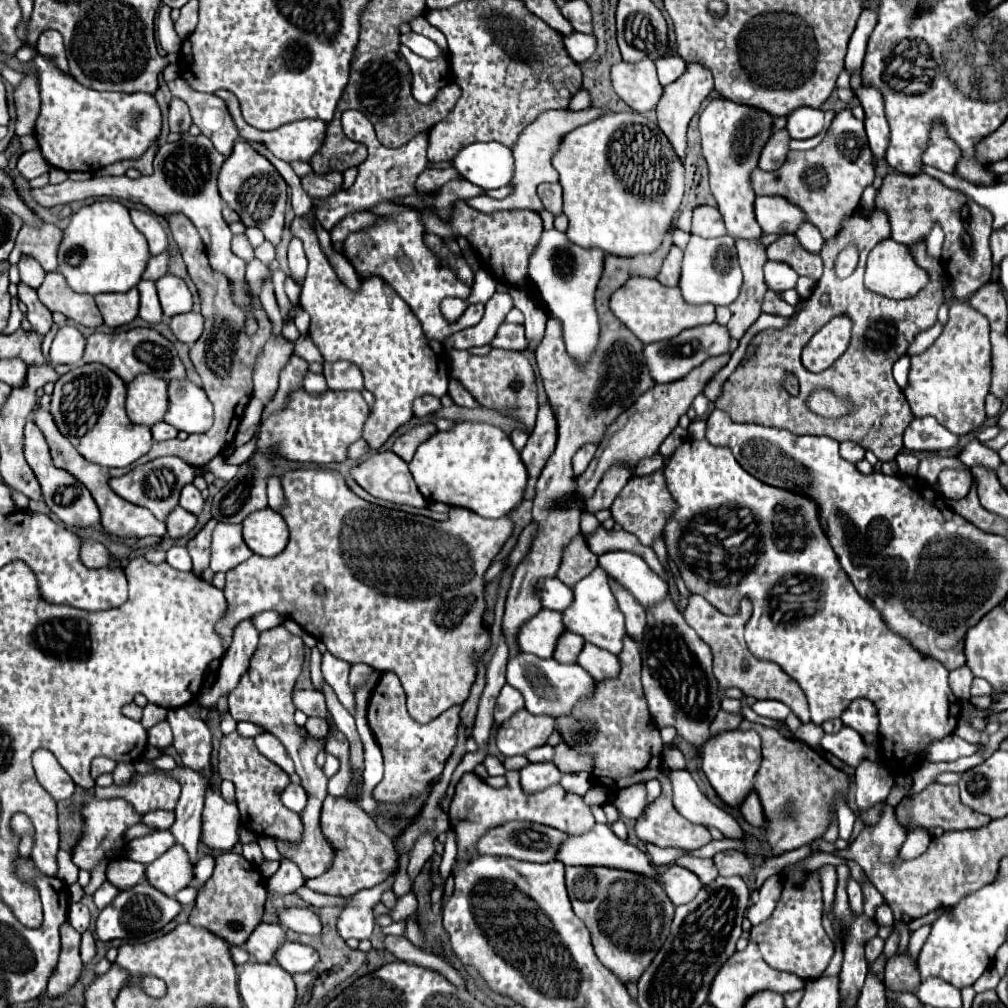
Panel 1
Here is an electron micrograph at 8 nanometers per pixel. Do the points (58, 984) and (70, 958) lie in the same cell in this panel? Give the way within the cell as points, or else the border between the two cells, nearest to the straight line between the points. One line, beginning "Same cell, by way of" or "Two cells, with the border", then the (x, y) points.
Same cell, by way of (64, 971)

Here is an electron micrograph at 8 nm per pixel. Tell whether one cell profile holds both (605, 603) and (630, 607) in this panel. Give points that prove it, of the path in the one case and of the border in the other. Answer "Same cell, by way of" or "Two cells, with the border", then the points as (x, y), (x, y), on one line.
Two cells, with the border (610, 579), (610, 589), (613, 591), (614, 597), (617, 599), (619, 608), (621, 609), (621, 612), (624, 614), (625, 617), (626, 635)

